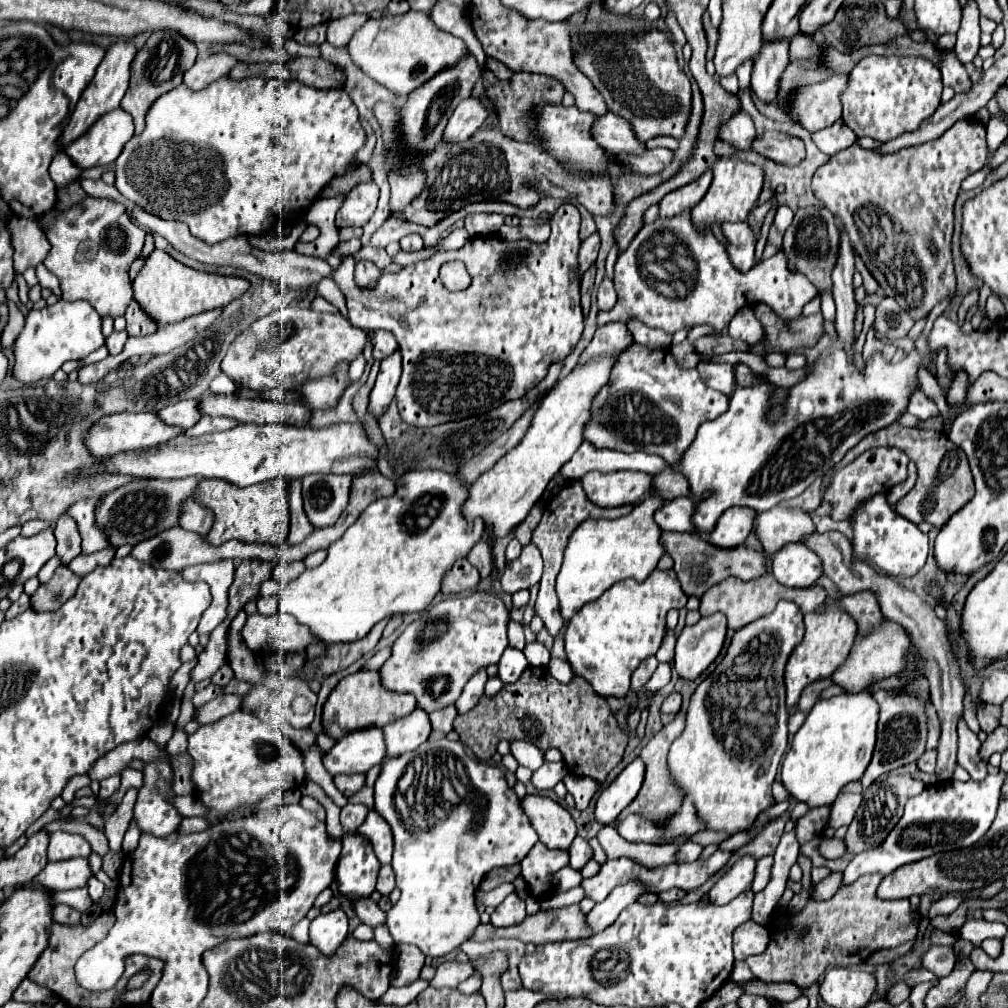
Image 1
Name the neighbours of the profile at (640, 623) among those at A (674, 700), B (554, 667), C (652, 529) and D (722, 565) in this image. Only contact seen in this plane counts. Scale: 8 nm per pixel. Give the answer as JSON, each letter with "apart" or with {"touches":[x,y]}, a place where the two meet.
{"A":"apart","B":{"touches":[570,667]},"C":{"touches":[607,589]},"D":{"touches":[679,583]}}

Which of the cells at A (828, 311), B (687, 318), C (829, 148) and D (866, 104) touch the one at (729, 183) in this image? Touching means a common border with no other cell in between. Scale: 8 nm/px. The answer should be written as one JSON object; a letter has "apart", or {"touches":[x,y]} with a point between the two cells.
{"A":"apart","B":{"touches":[694,222]},"C":"apart","D":"apart"}

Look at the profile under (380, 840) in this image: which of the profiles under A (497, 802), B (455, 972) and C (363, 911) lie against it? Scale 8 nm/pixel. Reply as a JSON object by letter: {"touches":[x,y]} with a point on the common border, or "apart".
{"A":{"touches":[390,831]},"B":"apart","C":"apart"}

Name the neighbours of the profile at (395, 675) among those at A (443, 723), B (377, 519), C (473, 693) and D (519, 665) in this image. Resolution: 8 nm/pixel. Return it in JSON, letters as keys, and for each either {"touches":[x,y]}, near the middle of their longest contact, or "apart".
{"A":{"touches":[441,707]},"B":{"touches":[426,609]},"C":{"touches":[466,683]},"D":{"touches":[501,655]}}

